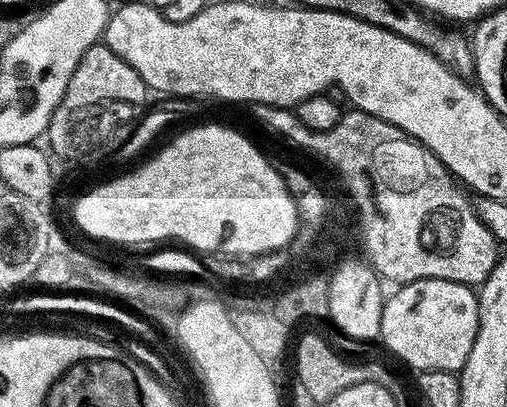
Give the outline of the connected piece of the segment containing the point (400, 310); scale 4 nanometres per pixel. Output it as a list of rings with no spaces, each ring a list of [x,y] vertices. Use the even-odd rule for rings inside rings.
[[[428,278],[413,280],[393,290],[382,306],[381,343],[386,343],[388,351],[395,352],[414,370],[461,373],[472,342],[476,342],[478,297],[475,289],[469,284]]]

